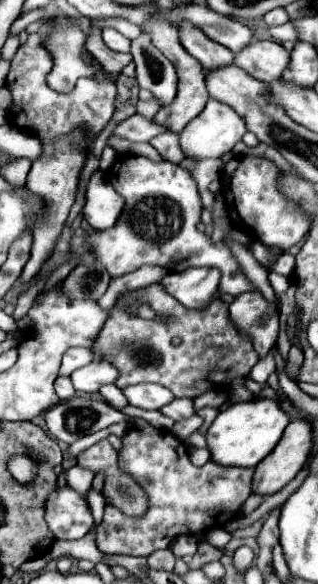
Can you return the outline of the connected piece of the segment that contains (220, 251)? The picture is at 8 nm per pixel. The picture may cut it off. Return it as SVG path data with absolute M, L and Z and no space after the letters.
M119 157L115 165L105 173L113 189L125 199L125 207L111 229L93 231L85 247L99 261L109 275L121 277L137 271L143 265L157 265L167 271L185 271L189 267L215 267L221 271L219 293L229 293L233 297L255 291L255 285L245 277L241 265L233 257L231 249L223 241L213 243L205 233L197 229L201 221L201 197L193 175L181 165L169 161L155 163L147 157Z

